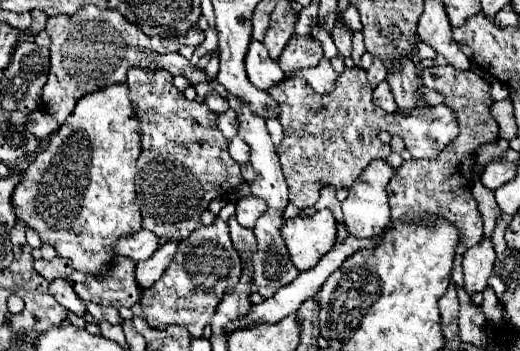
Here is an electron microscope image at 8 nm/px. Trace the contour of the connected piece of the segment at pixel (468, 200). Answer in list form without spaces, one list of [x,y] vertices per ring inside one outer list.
[[[432,66],[422,72],[422,84],[430,90],[440,92],[444,96],[444,104],[458,114],[460,136],[452,144],[448,144],[448,148],[436,160],[408,160],[402,164],[402,168],[396,170],[396,176],[388,182],[386,188],[390,218],[412,222],[416,220],[416,216],[428,214],[454,224],[460,234],[456,254],[462,256],[468,248],[472,248],[472,244],[478,244],[484,236],[482,216],[468,188],[472,184],[476,148],[482,142],[498,140],[498,124],[490,114],[490,106],[494,104],[494,100],[490,96],[490,84],[472,70],[460,72],[452,66]]]

